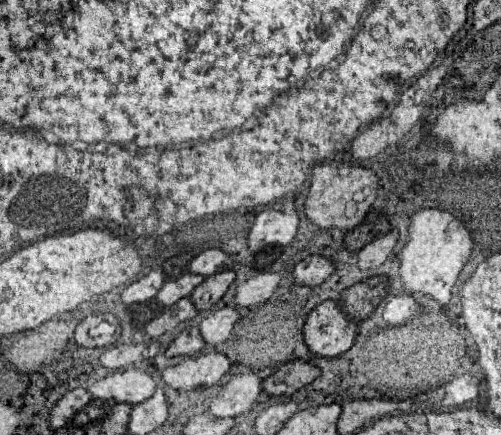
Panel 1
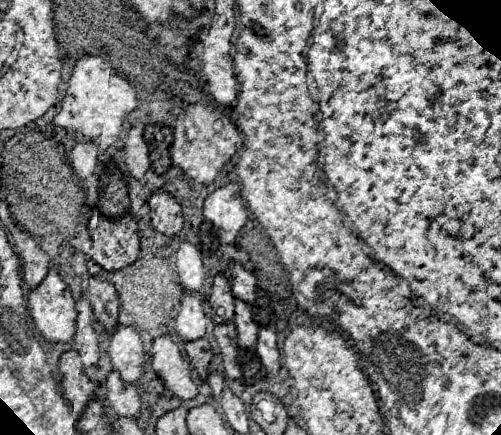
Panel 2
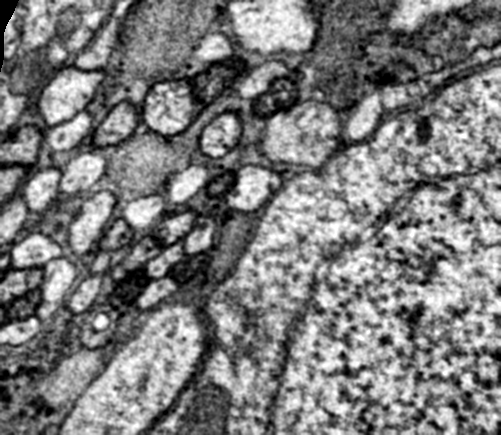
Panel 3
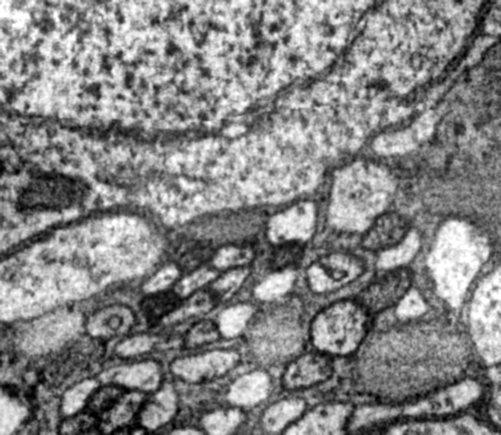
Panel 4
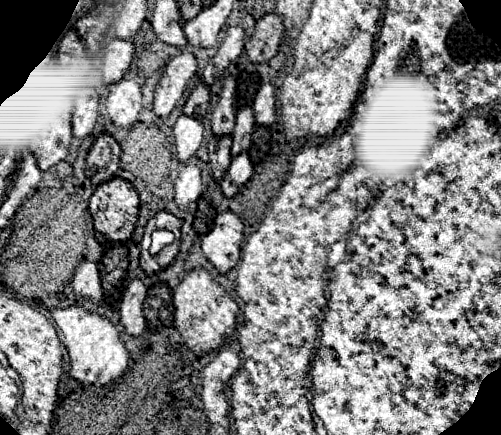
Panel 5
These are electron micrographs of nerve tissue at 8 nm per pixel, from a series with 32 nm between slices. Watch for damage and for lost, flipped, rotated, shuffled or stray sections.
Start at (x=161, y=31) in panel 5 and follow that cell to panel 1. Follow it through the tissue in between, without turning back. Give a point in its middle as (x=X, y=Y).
(x=145, y=417)

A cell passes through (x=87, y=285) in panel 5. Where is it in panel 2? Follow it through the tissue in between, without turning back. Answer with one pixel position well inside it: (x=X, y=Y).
(x=83, y=156)

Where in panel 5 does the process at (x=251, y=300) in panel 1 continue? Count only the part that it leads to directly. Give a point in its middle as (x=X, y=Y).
(x=187, y=189)

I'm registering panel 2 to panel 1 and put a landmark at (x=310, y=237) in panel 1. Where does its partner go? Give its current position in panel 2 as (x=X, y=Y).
(x=194, y=196)

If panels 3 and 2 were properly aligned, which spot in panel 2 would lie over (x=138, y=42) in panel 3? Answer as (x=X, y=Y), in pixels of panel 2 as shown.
(x=43, y=217)

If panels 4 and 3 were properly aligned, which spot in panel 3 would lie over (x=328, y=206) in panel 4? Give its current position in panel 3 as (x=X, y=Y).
(x=283, y=157)

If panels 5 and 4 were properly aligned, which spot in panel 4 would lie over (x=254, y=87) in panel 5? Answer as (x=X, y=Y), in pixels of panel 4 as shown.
(x=158, y=299)

